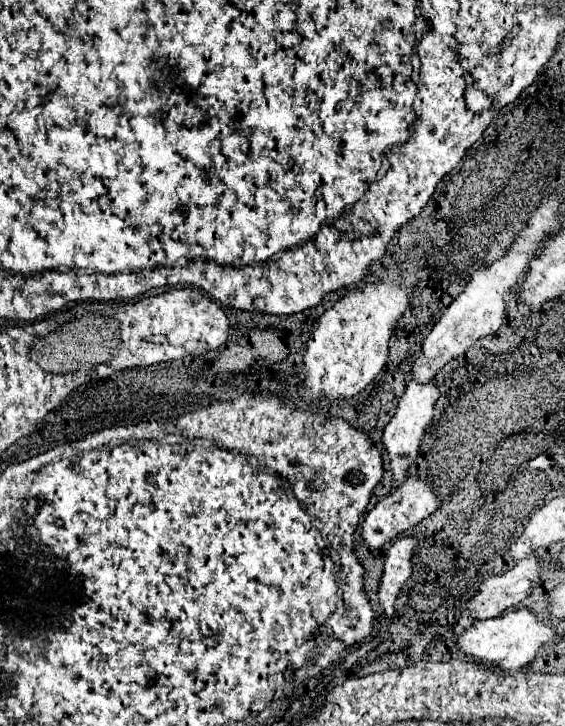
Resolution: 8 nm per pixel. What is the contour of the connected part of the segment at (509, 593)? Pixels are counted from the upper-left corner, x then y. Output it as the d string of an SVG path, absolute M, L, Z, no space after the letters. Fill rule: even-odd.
M527 556L519 560L511 570L483 580L479 590L467 602L471 618L495 618L507 608L513 608L523 602L525 596L533 592L533 586L541 582L539 564L541 562L535 556Z

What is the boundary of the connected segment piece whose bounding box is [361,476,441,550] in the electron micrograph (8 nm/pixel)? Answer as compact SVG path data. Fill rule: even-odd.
M409 476L403 486L393 488L391 494L387 498L383 498L363 520L363 524L361 524L363 546L367 546L369 550L381 550L391 540L395 540L401 534L407 534L409 530L413 530L421 520L425 520L429 514L433 514L439 506L441 506L441 500L433 494L433 488L425 480Z

